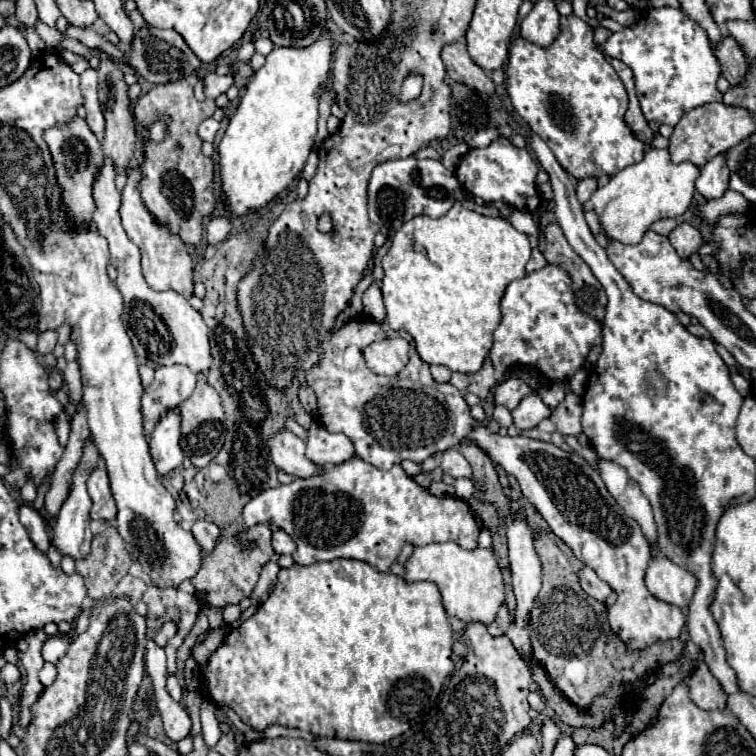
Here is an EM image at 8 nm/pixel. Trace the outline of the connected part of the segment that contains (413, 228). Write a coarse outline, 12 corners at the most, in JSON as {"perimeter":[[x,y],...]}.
{"perimeter":[[461,202],[383,258],[387,324],[479,372],[531,246]]}

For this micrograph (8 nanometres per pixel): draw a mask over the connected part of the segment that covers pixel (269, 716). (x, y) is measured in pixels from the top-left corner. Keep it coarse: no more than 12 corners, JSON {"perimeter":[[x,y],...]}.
{"perimeter":[[279,572],[199,674],[245,724],[383,744],[455,668],[431,582]]}

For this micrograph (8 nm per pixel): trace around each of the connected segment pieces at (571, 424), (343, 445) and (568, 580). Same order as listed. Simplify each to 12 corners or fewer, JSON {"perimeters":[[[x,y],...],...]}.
{"perimeters":[[[567,392],[551,412],[557,432],[581,434],[581,396]],[[321,424],[309,428],[307,458],[341,464],[355,456],[351,440]],[[535,530],[535,660],[579,708],[675,660],[681,640],[631,650],[587,596],[583,566]]]}

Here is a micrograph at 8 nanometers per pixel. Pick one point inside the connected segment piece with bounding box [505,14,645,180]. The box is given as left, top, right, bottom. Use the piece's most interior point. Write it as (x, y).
(568, 93)

